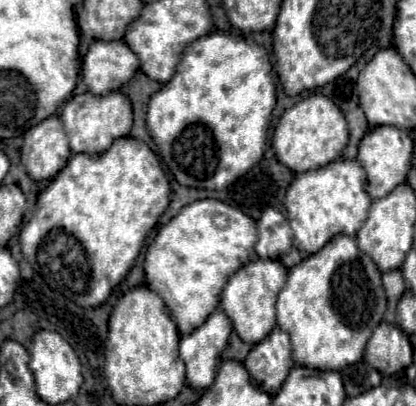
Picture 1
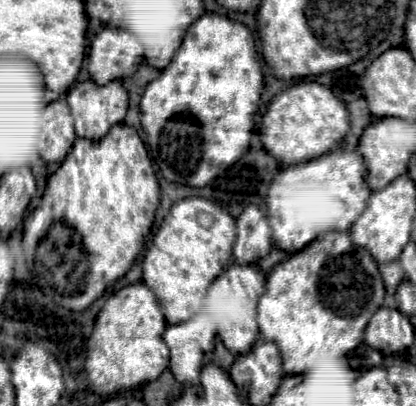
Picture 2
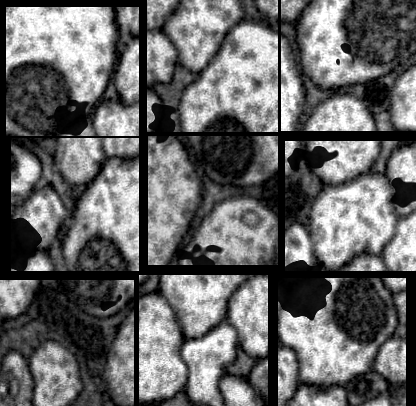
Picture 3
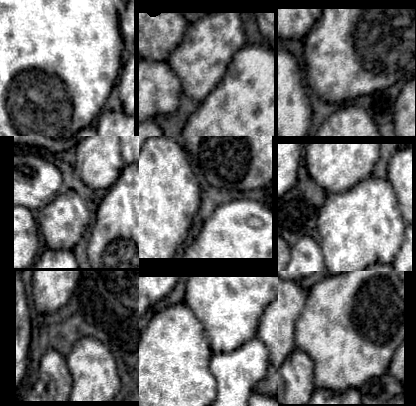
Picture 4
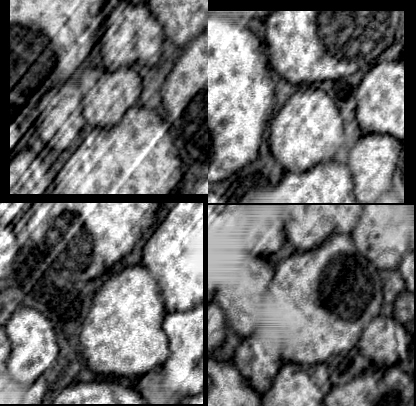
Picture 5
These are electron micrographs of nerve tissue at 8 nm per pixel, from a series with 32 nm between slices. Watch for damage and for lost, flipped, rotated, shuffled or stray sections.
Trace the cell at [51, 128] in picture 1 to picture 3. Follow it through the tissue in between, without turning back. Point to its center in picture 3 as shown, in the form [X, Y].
[80, 149]

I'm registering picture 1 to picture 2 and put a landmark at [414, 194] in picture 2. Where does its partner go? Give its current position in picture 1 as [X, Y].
[414, 204]

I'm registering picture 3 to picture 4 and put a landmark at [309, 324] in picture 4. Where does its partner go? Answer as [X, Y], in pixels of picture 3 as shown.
[292, 322]

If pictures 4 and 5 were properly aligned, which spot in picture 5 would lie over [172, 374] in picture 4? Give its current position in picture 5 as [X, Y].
[125, 333]

